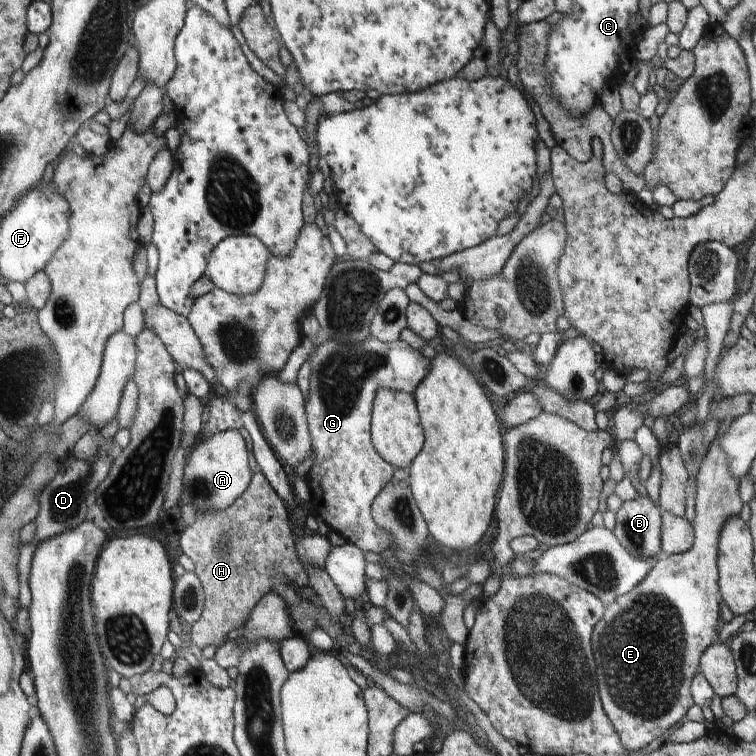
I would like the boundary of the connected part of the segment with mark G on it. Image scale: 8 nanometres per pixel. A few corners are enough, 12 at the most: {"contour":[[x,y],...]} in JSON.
{"contour":[[402,339],[310,356],[315,515],[364,553],[391,547],[371,507],[395,469],[371,442],[382,388],[430,359]]}

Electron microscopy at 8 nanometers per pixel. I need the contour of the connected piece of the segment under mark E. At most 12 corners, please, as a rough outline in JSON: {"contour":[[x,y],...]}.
{"contour":[[718,436],[692,549],[661,555],[591,635],[604,713],[636,753],[695,704],[719,636],[720,532],[743,508]]}

